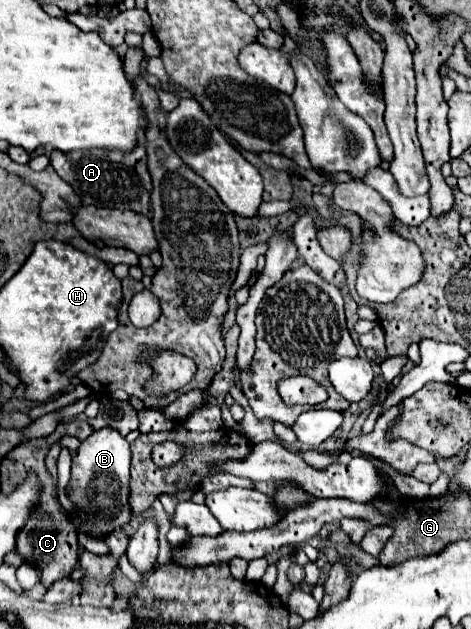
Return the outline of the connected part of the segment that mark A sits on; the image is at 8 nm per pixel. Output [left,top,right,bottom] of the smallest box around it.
[50,138,150,214]

